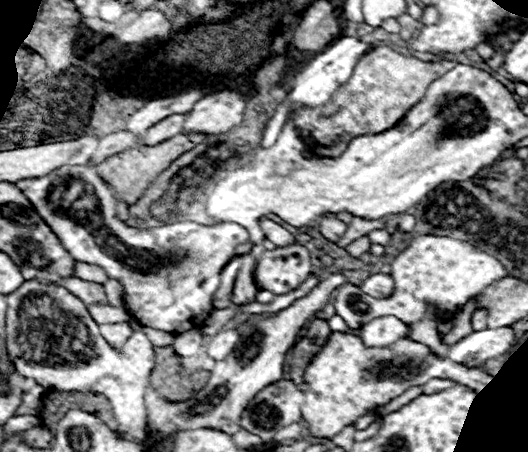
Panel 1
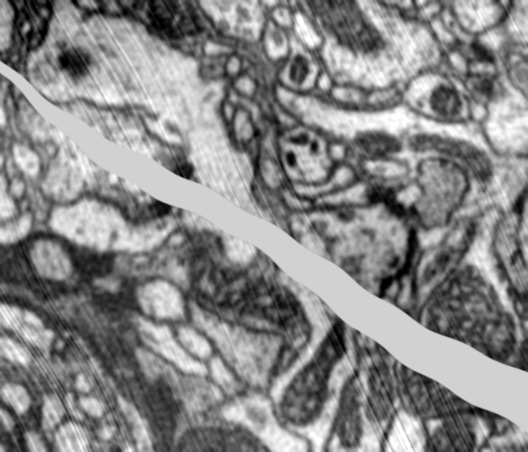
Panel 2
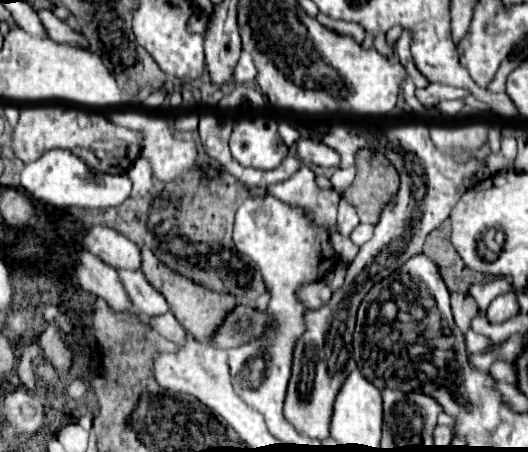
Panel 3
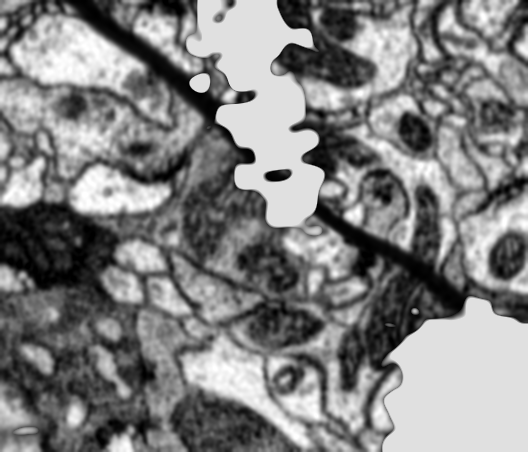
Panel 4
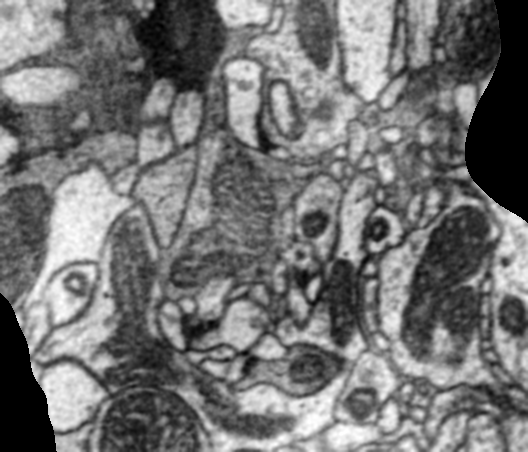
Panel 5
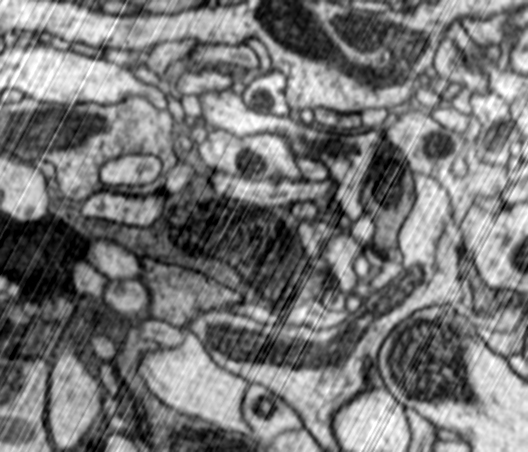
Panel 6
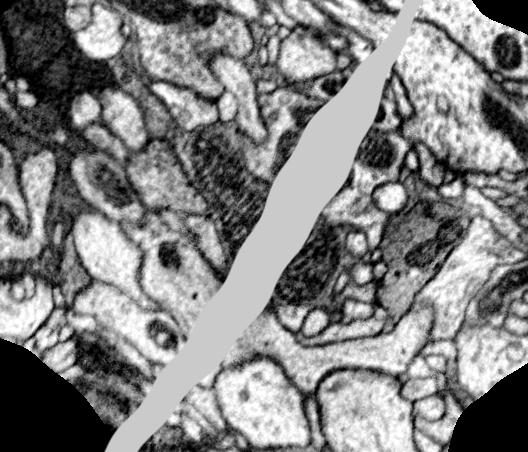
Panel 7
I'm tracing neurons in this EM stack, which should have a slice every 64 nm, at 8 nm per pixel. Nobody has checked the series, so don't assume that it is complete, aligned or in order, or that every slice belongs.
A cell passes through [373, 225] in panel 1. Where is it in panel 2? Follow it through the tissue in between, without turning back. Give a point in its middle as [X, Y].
[270, 167]

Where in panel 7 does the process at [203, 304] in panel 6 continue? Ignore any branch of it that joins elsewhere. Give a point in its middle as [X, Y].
[161, 184]

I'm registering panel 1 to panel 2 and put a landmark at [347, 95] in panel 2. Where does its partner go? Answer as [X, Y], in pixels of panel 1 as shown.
[312, 337]

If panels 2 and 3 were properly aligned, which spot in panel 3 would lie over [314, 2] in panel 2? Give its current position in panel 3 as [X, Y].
[264, 34]

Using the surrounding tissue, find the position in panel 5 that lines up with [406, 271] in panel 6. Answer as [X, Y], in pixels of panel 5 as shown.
[231, 395]

